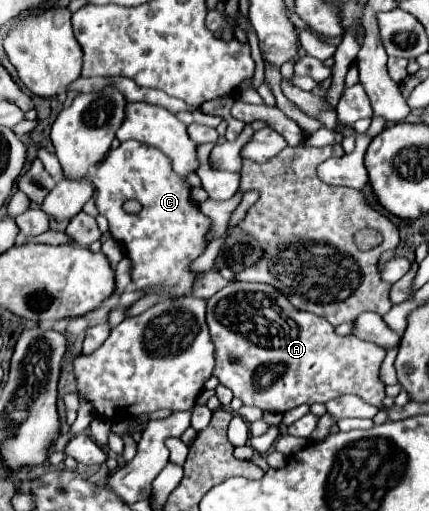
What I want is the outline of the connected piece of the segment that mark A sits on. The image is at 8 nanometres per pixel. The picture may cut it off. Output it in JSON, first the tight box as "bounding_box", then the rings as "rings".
{"bounding_box":[206,281,386,413],"rings":[[[234,281],[226,285],[222,291],[208,299],[206,323],[214,341],[216,365],[212,375],[218,377],[220,385],[228,387],[234,397],[242,399],[244,405],[254,405],[262,411],[286,413],[302,403],[326,403],[344,393],[352,393],[376,407],[382,407],[382,399],[386,393],[384,383],[378,379],[378,369],[386,351],[354,335],[338,335],[326,319],[294,309],[280,291],[272,289],[266,283]]]}

